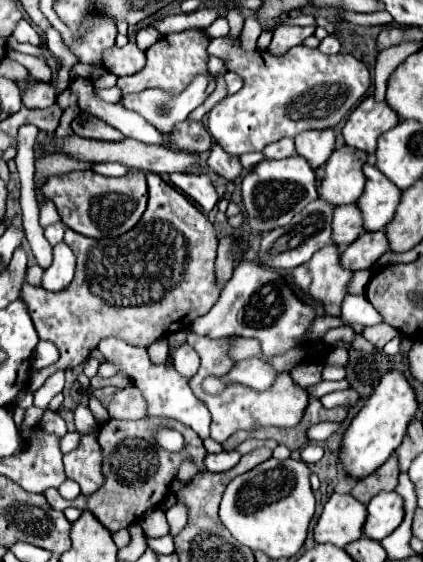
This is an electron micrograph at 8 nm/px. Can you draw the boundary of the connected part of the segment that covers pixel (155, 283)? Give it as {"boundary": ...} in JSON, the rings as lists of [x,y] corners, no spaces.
{"boundary":[[[146,172],[148,180],[148,208],[140,222],[120,238],[86,238],[78,236],[70,228],[64,232],[64,242],[72,248],[76,256],[76,276],[64,292],[48,292],[40,286],[30,286],[24,282],[20,298],[28,304],[30,316],[34,320],[40,340],[48,340],[58,346],[60,360],[52,366],[36,370],[28,389],[35,392],[58,370],[74,368],[90,356],[90,350],[98,346],[100,340],[116,336],[132,346],[150,346],[158,338],[170,336],[178,330],[186,330],[194,318],[206,314],[218,300],[218,286],[214,284],[214,262],[218,238],[214,226],[208,218],[174,186],[164,182],[158,174]]]}

